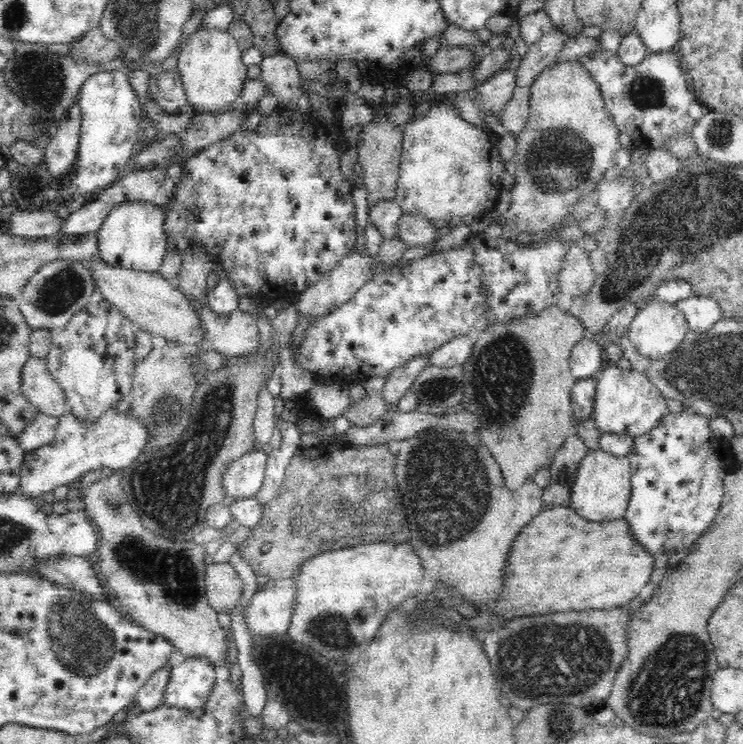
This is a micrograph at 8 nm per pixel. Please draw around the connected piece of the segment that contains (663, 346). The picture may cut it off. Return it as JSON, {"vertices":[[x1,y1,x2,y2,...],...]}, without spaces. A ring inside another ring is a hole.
{"vertices":[[652,299,633,317,629,325,629,339,642,356,652,361,659,361,662,356,672,354,679,348,689,330,687,317,683,315,682,310,678,309,676,303]]}

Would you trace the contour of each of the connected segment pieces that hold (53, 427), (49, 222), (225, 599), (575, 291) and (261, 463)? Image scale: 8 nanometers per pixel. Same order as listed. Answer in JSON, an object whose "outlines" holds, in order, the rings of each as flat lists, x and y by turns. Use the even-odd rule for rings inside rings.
{"outlines":[[[39,413,26,430,13,436,18,439,19,444,22,444,27,454,27,452,32,452,37,448,42,448,42,446,51,443,55,439,58,423,59,421,56,416]],[[18,209,11,215,9,232,27,239,37,239,60,233,62,224,64,219,48,209]],[[212,563,206,570,207,599,216,613,231,615,241,601,243,582,228,563]],[[568,243,559,266,559,291,564,294,582,296,592,288,593,282,596,281,597,275,593,272,588,252,582,245]],[[263,449,250,450,234,460,222,474,224,494,232,500,252,498,263,486,267,454]]]}

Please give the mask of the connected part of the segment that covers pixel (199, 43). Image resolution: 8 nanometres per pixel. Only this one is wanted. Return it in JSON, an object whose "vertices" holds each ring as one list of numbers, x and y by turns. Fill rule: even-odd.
{"vertices":[[200,25,190,34,186,43,181,46,177,64,188,102,195,106,197,112,226,112,242,95,243,84,248,80,248,66,242,61,242,53,238,41,227,30,203,30]]}

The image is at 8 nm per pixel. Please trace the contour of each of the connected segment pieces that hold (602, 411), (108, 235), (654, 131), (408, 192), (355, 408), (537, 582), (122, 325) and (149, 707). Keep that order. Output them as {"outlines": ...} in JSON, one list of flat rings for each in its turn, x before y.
{"outlines":[[[607,363,598,374,593,400,593,418,601,432,634,438,655,429,668,416,666,397,641,372]],[[124,200,116,204,98,230,99,256,113,268,126,268,156,274,167,252,167,233,164,224,167,214,162,206,148,200]],[[583,34,569,37,565,42,562,50,559,52,558,61,566,59,575,59,580,61,582,65,586,65,587,71,591,73,595,81,599,84,600,90,603,92,603,101,610,116,615,120,619,132,628,134,634,144,638,144,639,137,651,146,651,149,665,149,666,143,675,135,692,134,695,120,688,115,690,103,694,102,695,93,690,92,684,72,680,69,679,55,675,51,666,51,656,54,647,53,644,60,636,66,628,66,624,64,617,53,604,50,596,38,586,37]],[[438,104,432,105,430,110,428,110,428,114,424,116,424,118,414,119,411,123,406,124,404,126,403,133,403,144,402,144,402,152,401,152,401,165,399,167,400,178,399,183,397,184,396,195,393,201,396,202,401,207,403,216,416,216,416,217,424,217,437,227,441,226,446,227,450,220,454,218,454,216,465,217,468,215,471,216,482,216,486,213,491,213,492,208,489,206,490,203,496,204,497,197,500,195,500,191,502,190,502,176,506,171,506,166,501,162,500,158,500,140,501,136,494,133,491,129,480,129,480,127,474,127,474,125,468,120,465,119,465,111,456,110,455,108,450,108,447,104]],[[366,394,356,402,351,402,344,410,343,416,349,420,351,426,370,426,380,418,388,415,389,408,385,406,384,397]],[[552,507,543,509,526,528,516,538,516,542,512,544,512,552,508,558,508,566,506,566,506,586,504,586,504,596,498,604,492,606,492,612,498,614,500,618,514,618,514,616,528,616,528,614,552,614,552,612,566,612,566,610,588,610,588,608,619,608,620,604,629,605,638,594,650,582,652,576,652,568,654,568,655,557,643,550,629,532,628,523,625,519,614,519,606,523,593,523,592,521,580,516,575,509,570,507]],[[97,288,87,301,88,304,74,314,63,329,51,330,51,347,45,359,48,370,67,396,67,404,71,412,81,420,95,421,109,407,114,407,116,402,127,395,132,388,133,369,136,364,134,362,134,356,136,356,134,332,136,330,133,328,133,322,113,304,104,300,101,291]],[[171,664,162,666,156,670,152,677,139,689,136,694,136,704,138,711,152,711,163,705,165,689,171,678]]]}

